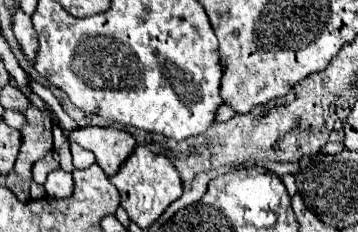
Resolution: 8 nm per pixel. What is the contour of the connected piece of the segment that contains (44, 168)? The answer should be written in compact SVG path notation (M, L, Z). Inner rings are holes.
M51 150L47 156L43 156L41 160L35 162L35 166L33 166L33 180L37 184L43 184L47 174L51 170L55 170L57 166L59 166L59 154L57 154L57 150Z

